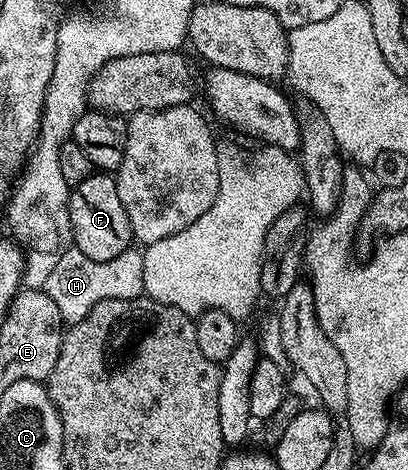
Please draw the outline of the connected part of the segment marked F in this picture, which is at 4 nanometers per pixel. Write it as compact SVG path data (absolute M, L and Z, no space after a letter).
M93 172L81 184L73 187L69 200L69 220L74 249L80 250L89 260L108 262L125 252L133 242L129 216L121 196L117 196L117 184L107 172Z

